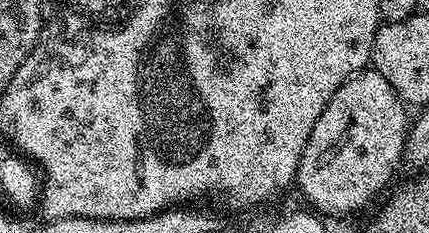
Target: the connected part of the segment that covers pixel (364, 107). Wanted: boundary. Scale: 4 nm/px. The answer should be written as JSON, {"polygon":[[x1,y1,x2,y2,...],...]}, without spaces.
{"polygon":[[374,71,356,73,335,92,325,111,321,111,321,119,313,123,313,131,305,143,299,164,297,189,299,185,312,210,320,214,355,213,390,183,395,168,401,165,403,147,407,143,409,116,406,111,404,101,395,94,393,87,389,87,382,75]]}

